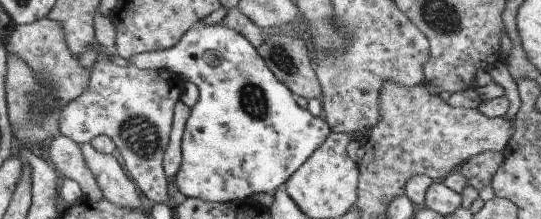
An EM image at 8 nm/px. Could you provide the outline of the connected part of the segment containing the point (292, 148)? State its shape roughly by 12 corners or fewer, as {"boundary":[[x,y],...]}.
{"boundary":[[197,21],[135,54],[197,87],[180,199],[285,184],[330,133],[253,45]]}

